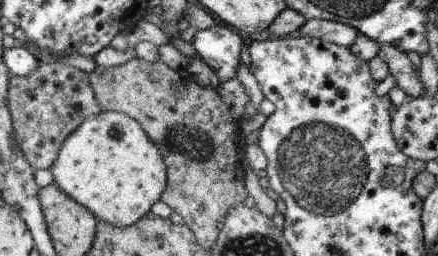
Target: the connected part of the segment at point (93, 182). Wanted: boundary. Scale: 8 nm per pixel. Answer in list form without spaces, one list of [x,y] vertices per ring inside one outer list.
[[[105,111],[101,114],[85,120],[83,124],[75,132],[73,132],[66,140],[61,152],[58,153],[58,158],[54,163],[54,166],[49,169],[53,173],[54,183],[61,189],[64,189],[73,200],[84,205],[92,213],[97,215],[99,220],[108,222],[118,227],[131,226],[141,220],[151,210],[151,206],[162,198],[166,188],[168,186],[168,173],[167,164],[164,160],[163,154],[160,152],[159,146],[148,136],[148,133],[144,131],[144,127],[136,121],[132,116],[118,113],[117,111]]]

